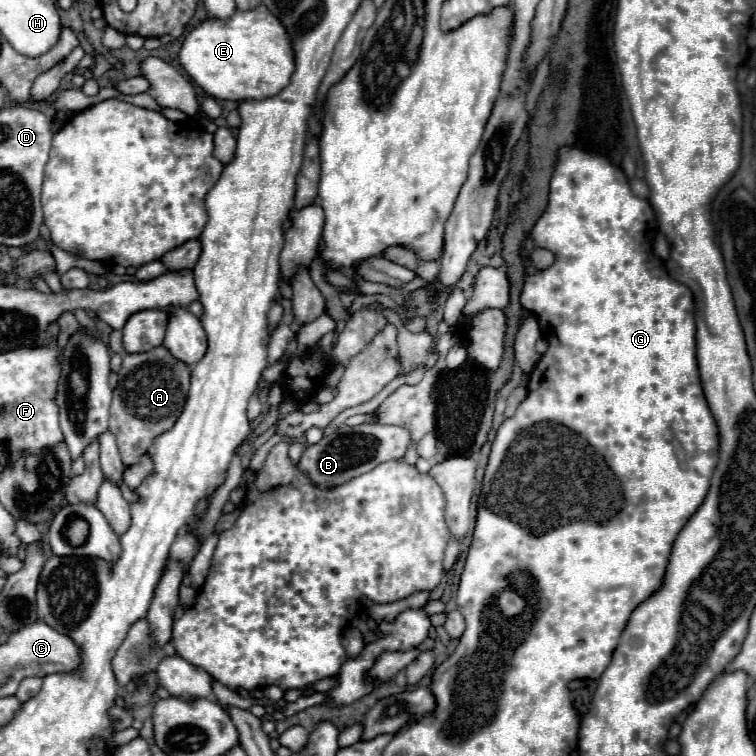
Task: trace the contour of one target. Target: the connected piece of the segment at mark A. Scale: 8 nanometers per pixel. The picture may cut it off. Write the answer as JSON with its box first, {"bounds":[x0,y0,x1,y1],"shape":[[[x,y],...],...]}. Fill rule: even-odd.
{"bounds":[110,348,190,466],"shape":[[[162,348],[144,354],[126,354],[118,372],[118,386],[110,406],[110,432],[116,436],[124,466],[136,464],[154,438],[170,430],[184,410],[190,388],[190,368]]]}

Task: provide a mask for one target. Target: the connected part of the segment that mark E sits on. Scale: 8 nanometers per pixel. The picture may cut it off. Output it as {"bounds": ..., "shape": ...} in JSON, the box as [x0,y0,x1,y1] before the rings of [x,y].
{"bounds":[180,4,294,100],"shape":[[[260,4],[250,12],[238,10],[228,22],[206,18],[186,36],[180,64],[206,94],[218,100],[264,100],[290,84],[294,72],[292,38],[282,22]]]}

